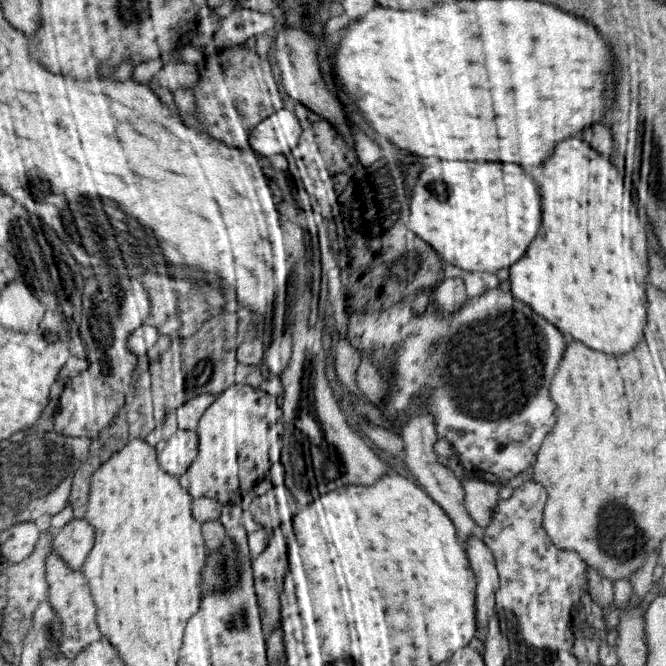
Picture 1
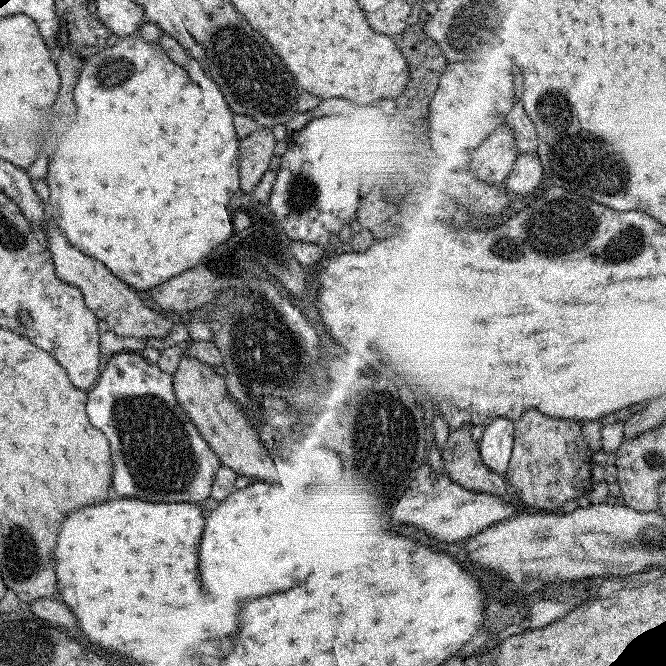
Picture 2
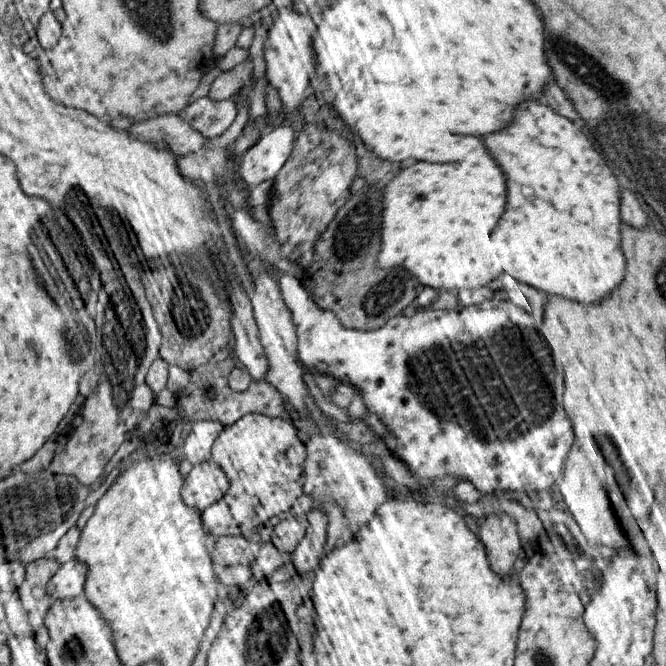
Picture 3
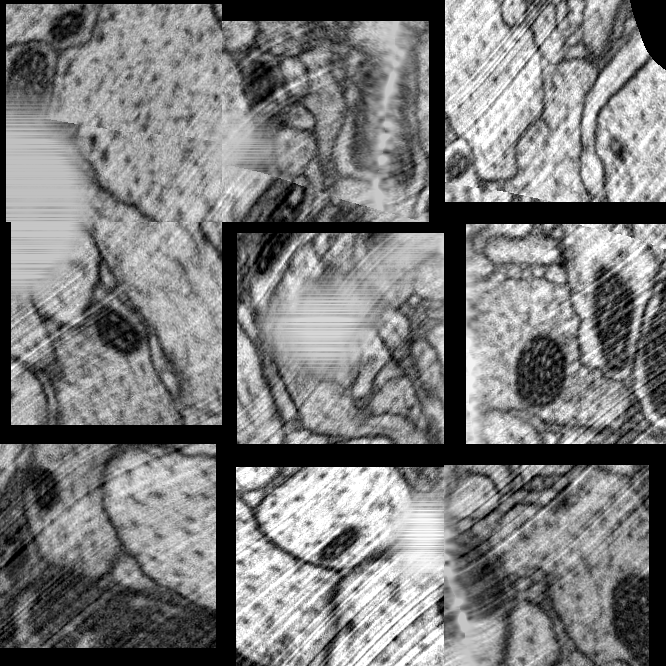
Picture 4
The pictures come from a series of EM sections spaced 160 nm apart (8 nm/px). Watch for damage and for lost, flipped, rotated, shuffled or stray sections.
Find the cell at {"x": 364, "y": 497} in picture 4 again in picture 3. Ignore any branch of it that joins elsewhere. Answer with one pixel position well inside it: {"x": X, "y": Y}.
{"x": 451, "y": 222}

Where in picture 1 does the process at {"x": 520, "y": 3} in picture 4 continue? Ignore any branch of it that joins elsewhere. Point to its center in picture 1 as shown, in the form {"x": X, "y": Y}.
{"x": 73, "y": 542}

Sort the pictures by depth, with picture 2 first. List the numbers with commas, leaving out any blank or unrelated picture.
2, 1, 3, 4

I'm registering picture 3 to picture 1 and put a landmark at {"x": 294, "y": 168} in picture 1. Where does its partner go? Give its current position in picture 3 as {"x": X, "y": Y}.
{"x": 282, "y": 194}

